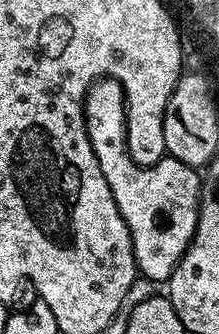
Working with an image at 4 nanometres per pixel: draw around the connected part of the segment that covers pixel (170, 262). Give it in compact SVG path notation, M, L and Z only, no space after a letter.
M107 77L96 80L84 99L84 127L88 130L90 145L94 149L94 157L98 157L98 165L102 169L102 177L110 185L110 193L130 229L132 248L136 258L136 270L145 279L157 285L167 284L174 269L192 243L196 232L196 222L200 212L200 180L201 172L194 167L187 167L171 157L159 159L149 167L138 167L127 157L122 157L122 108L124 106L124 90L116 79Z

